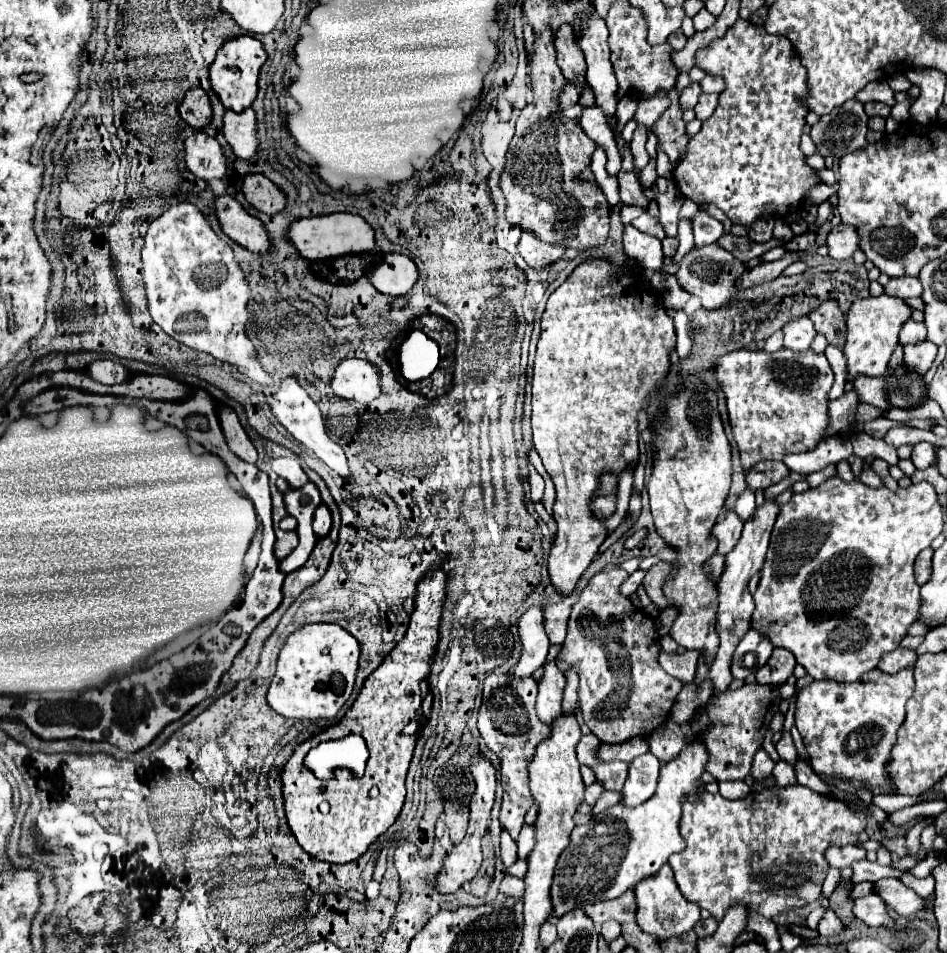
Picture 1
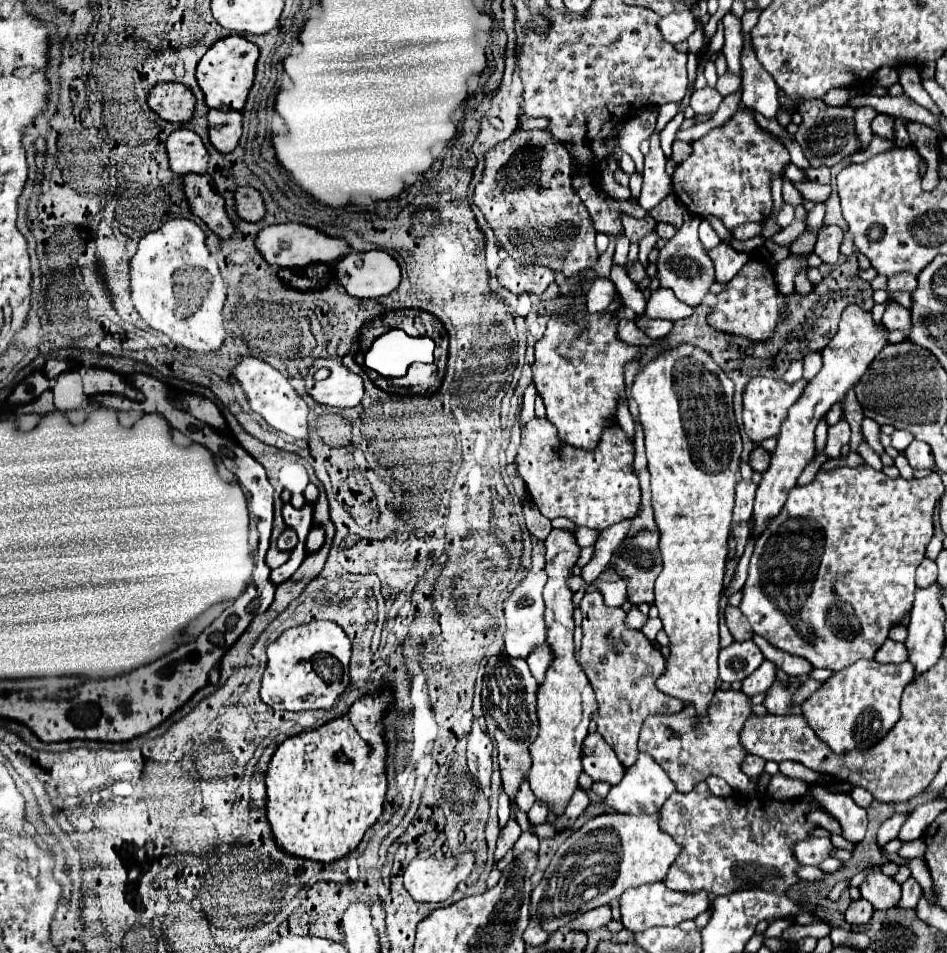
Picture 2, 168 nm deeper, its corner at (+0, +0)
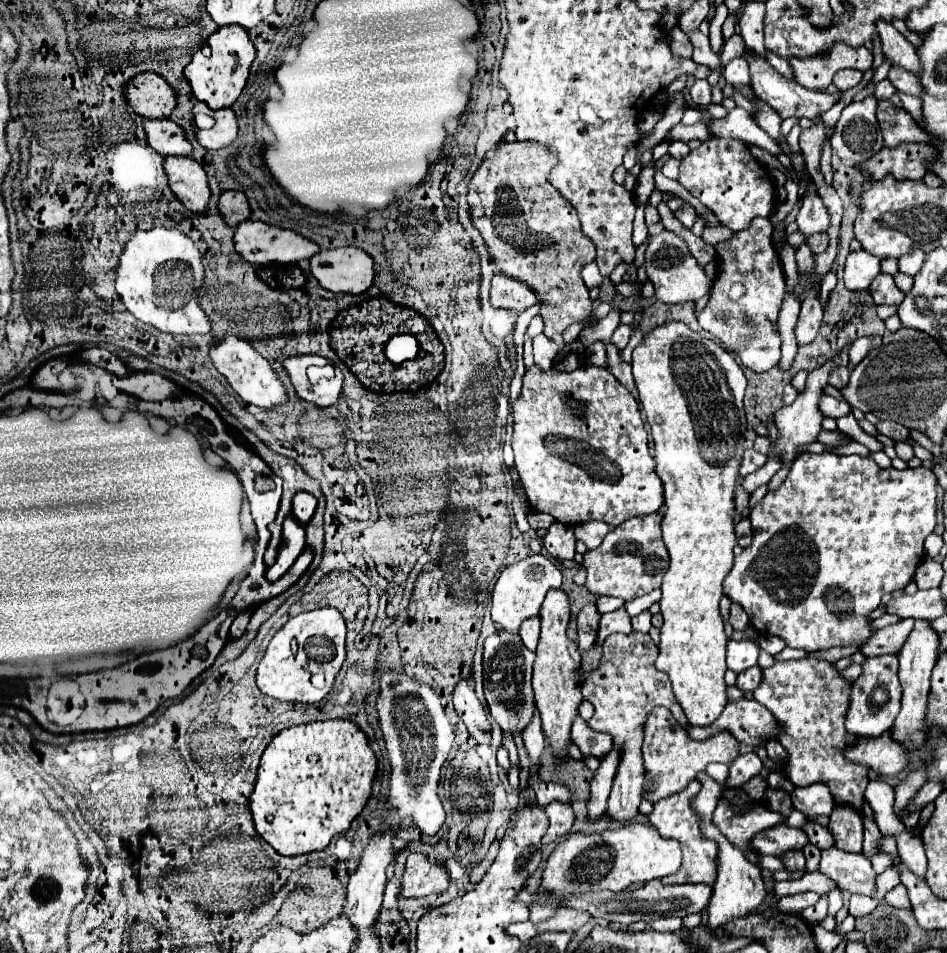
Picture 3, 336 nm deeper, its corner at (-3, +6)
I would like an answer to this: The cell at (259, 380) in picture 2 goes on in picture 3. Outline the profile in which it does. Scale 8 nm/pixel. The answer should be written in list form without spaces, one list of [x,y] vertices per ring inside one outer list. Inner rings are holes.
[[[225,335],[219,345],[211,351],[211,359],[221,375],[227,377],[229,385],[235,389],[235,393],[249,405],[257,405],[261,409],[273,409],[279,405],[287,405],[287,389],[279,375],[273,371],[271,363],[259,355],[247,341],[235,337],[235,335]]]

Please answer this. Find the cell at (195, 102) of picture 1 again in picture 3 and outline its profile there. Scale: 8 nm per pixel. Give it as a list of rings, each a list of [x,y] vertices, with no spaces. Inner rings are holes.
[[[153,71],[135,75],[125,87],[125,97],[135,113],[147,119],[167,119],[177,103],[175,89]]]

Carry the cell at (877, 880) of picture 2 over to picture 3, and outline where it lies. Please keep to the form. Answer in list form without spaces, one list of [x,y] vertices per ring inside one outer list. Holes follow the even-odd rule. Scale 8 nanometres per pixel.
[[[825,849],[821,853],[821,873],[837,881],[841,889],[859,895],[875,895],[877,873],[863,853],[847,853],[841,849]]]

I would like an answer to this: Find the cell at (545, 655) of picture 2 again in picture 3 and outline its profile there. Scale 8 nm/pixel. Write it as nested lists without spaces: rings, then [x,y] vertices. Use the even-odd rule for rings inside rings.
[[[539,617],[527,619],[527,623],[523,623],[523,627],[519,629],[519,637],[529,651],[535,651],[539,643]]]

